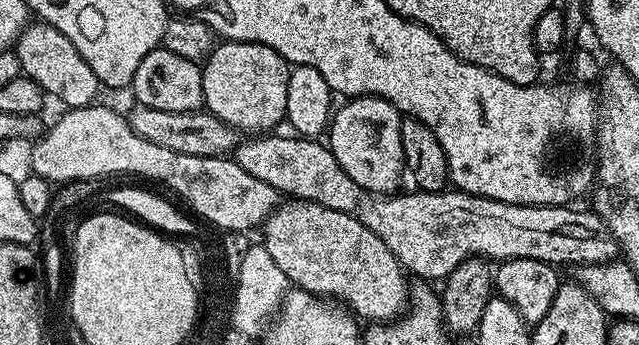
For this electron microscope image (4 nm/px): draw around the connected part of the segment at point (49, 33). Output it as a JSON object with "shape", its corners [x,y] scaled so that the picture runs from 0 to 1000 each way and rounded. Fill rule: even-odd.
{"shape":[[[64,61],[49,64],[28,101],[25,145],[34,214],[61,241],[74,278],[86,275],[105,313],[138,310],[152,290],[147,284],[156,267],[156,243],[150,212],[94,84]]]}

